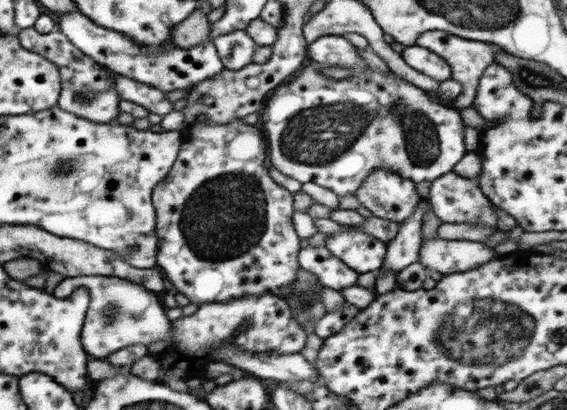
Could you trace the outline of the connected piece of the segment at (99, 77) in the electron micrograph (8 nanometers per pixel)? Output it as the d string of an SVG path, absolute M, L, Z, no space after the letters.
M34 27L21 29L17 33L21 44L33 53L50 59L61 70L62 92L58 107L86 118L94 123L111 124L117 122L119 113L119 95L115 91L115 79L110 71L102 68L82 50L77 49L61 30L56 29L46 34L39 33Z

